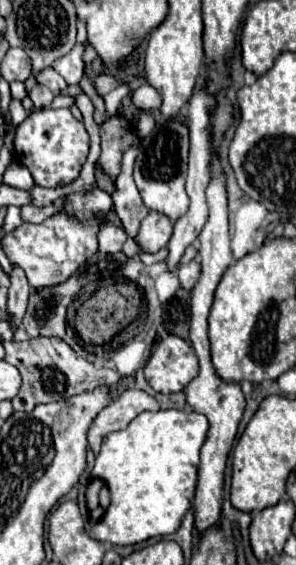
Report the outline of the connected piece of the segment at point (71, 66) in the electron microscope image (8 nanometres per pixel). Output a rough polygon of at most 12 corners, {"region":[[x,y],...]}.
{"region":[[77,19],[77,45],[53,63],[53,69],[77,85],[85,65],[81,55],[87,41],[85,23]]}

